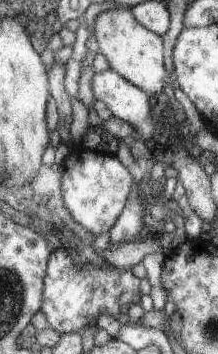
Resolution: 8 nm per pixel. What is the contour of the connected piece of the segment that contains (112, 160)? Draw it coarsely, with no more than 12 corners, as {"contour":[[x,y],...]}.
{"contour":[[69,149],[70,216],[96,237],[119,220],[135,184],[115,155]]}

